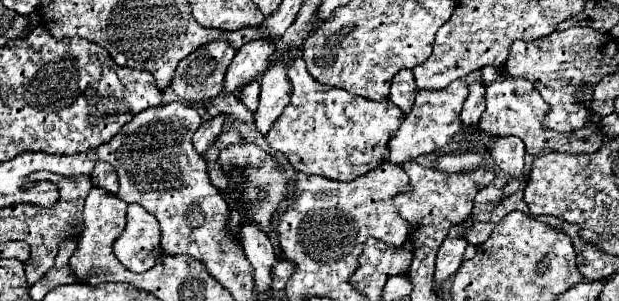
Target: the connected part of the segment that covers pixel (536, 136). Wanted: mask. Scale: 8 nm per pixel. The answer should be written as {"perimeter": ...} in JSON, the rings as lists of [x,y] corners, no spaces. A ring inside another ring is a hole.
{"perimeter":[[[499,76],[493,84],[487,86],[485,100],[487,100],[487,110],[479,120],[479,128],[493,138],[519,136],[525,142],[527,152],[533,154],[533,156],[537,156],[541,152],[589,154],[603,144],[603,134],[599,132],[599,128],[593,122],[589,122],[581,130],[575,130],[575,132],[569,132],[569,134],[561,134],[561,132],[553,132],[553,130],[543,128],[541,120],[543,120],[545,112],[549,110],[549,106],[539,96],[539,92],[533,90],[533,84],[529,84],[529,80],[525,80],[525,78]]]}

